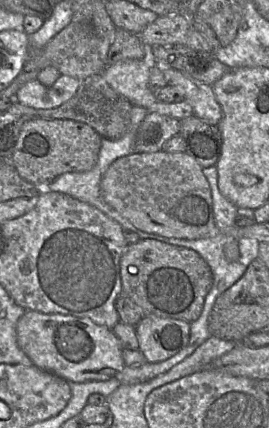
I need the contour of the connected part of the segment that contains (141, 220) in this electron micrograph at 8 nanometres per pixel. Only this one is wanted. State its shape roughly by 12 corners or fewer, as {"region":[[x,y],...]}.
{"region":[[186,152],[131,153],[104,201],[137,229],[217,231],[210,185]]}

